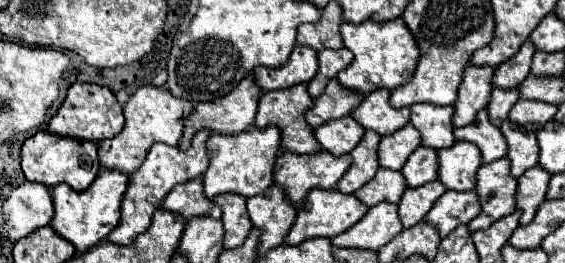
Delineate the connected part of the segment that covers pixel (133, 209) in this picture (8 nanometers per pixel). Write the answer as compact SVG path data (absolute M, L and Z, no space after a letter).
M199 130L193 136L193 142L187 150L163 144L163 142L157 142L157 144L151 146L143 166L137 172L131 174L131 182L129 182L129 188L123 196L123 204L121 204L121 224L107 236L109 242L113 242L113 244L131 244L139 234L149 230L153 212L161 206L163 198L169 194L169 190L175 184L189 182L193 178L203 176L203 172L209 166L209 156L207 156L209 136L211 136L209 130Z

